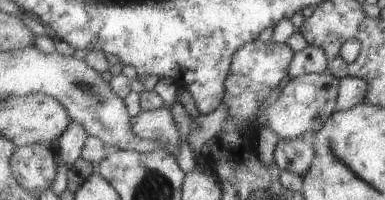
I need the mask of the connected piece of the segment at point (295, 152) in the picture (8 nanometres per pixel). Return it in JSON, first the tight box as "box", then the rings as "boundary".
{"box":[273,131,316,177],"boundary":[[[308,131],[297,139],[280,139],[273,156],[276,166],[281,171],[307,177],[316,154],[314,134]]]}

